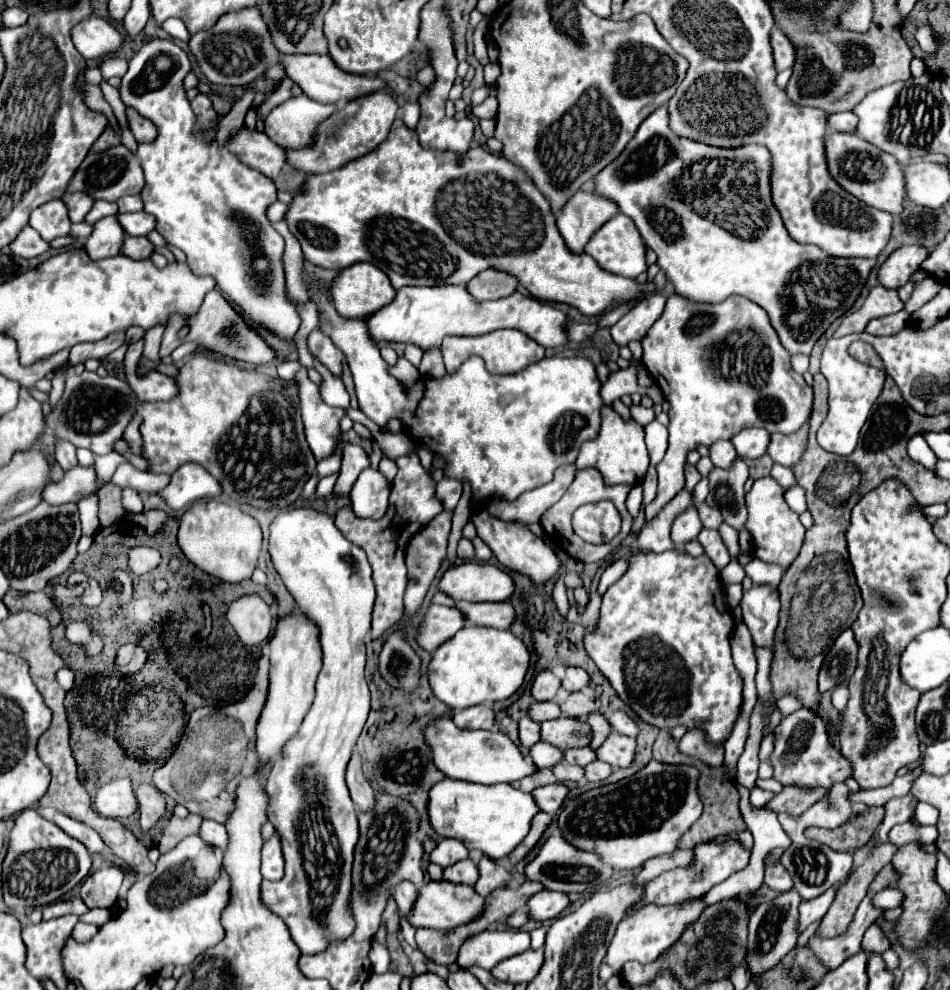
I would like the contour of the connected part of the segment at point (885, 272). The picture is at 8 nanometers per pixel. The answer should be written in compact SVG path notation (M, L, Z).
M909 245L897 249L879 269L879 283L889 289L903 287L915 271L921 269L921 261L929 257L931 249L921 249L919 245Z

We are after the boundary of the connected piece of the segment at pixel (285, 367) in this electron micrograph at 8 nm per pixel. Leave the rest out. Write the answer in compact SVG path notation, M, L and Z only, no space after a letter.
M281 361L279 365L277 365L277 371L279 371L279 377L281 379L285 379L285 381L291 381L293 377L295 377L295 373L301 369L301 365L297 363L297 361L289 361L289 363L285 363L285 361Z

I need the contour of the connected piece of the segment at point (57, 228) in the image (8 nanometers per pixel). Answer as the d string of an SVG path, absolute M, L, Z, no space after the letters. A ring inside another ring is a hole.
M61 199L39 205L31 213L29 225L33 229L37 229L45 241L53 241L55 237L65 237L65 235L69 235L69 229L71 229L67 207Z

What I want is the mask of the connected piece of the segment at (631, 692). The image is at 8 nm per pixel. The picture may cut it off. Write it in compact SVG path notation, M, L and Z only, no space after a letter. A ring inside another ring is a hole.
M677 549L659 555L635 555L627 573L603 595L595 629L583 635L587 655L609 679L621 701L643 721L659 729L673 729L675 725L701 727L713 743L723 743L731 735L743 701L743 681L733 665L729 645L735 621L727 611L721 589L719 571L707 555L691 557Z

